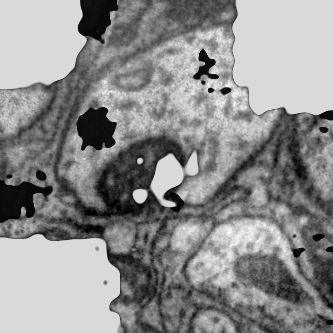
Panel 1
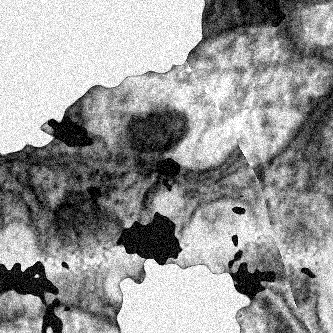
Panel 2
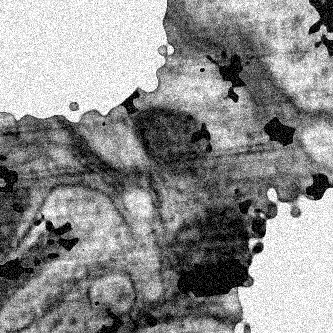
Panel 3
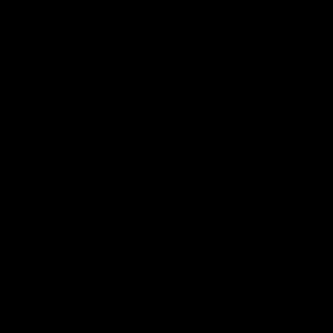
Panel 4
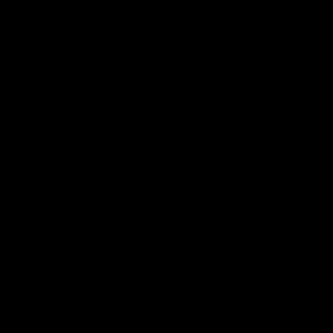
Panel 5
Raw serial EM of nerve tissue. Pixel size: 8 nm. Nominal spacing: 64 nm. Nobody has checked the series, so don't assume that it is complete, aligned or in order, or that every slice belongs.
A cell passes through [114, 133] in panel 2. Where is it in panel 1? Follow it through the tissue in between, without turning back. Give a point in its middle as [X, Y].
[211, 97]

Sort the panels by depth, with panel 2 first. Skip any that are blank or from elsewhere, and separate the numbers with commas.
2, 3, 1

